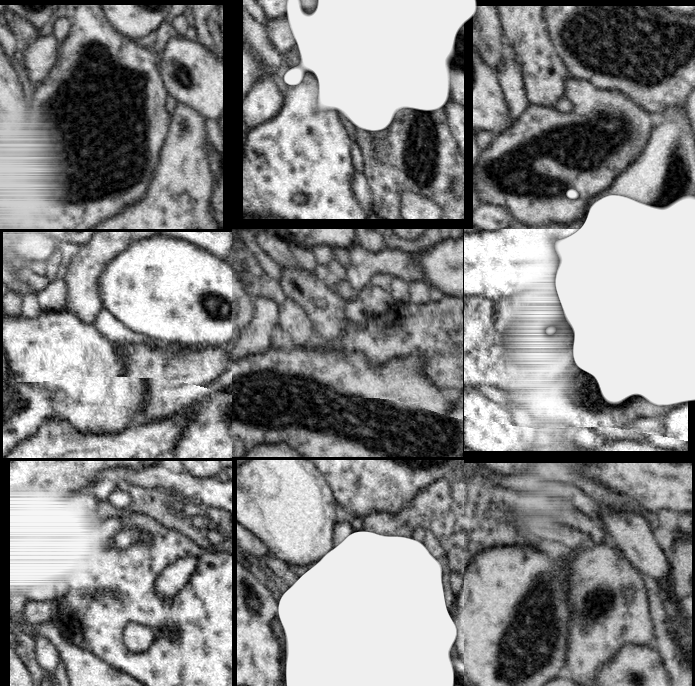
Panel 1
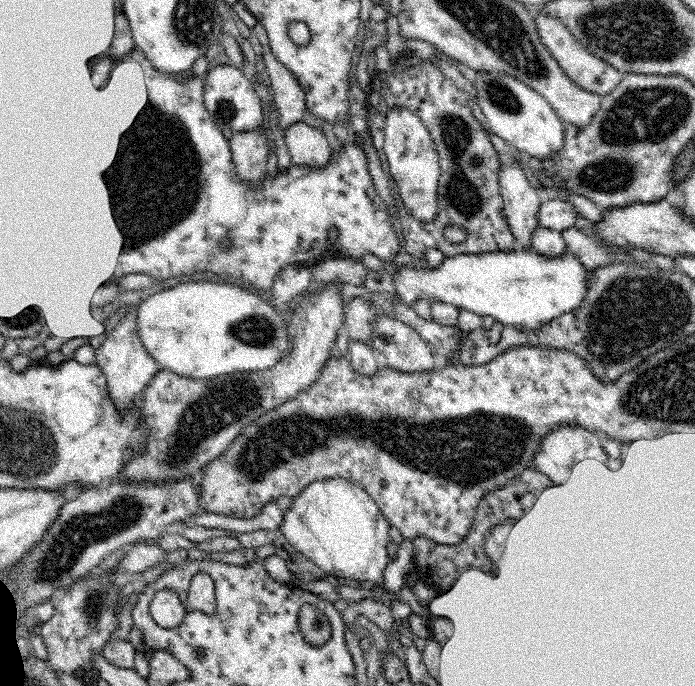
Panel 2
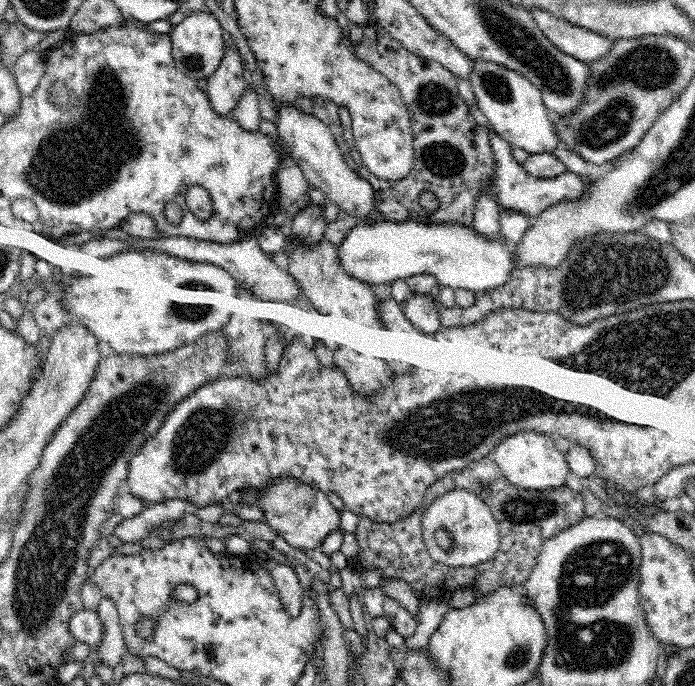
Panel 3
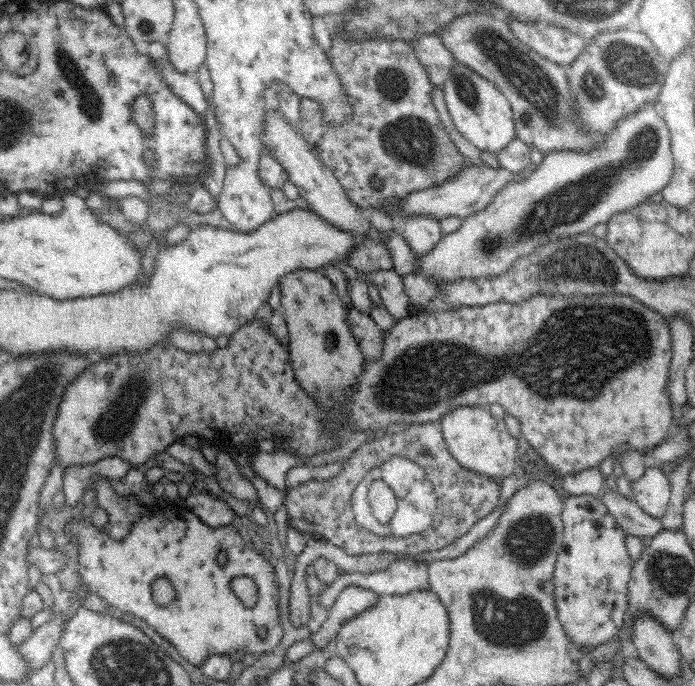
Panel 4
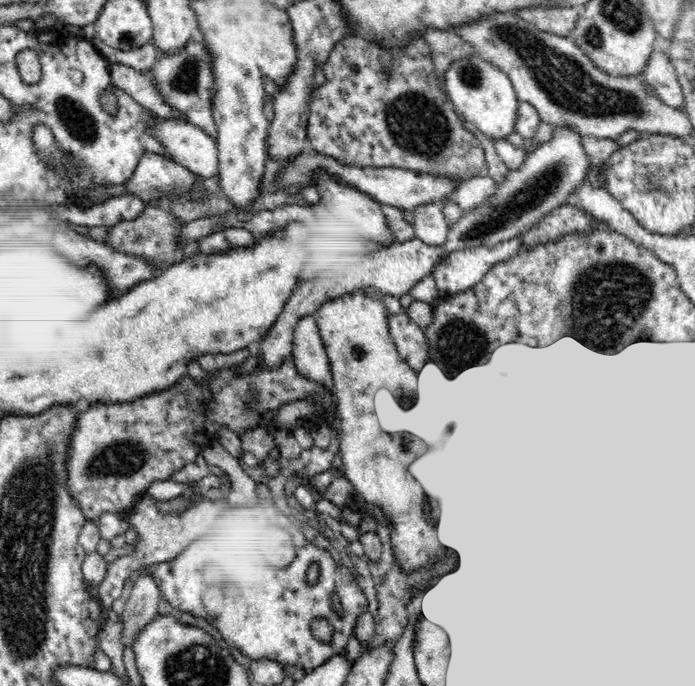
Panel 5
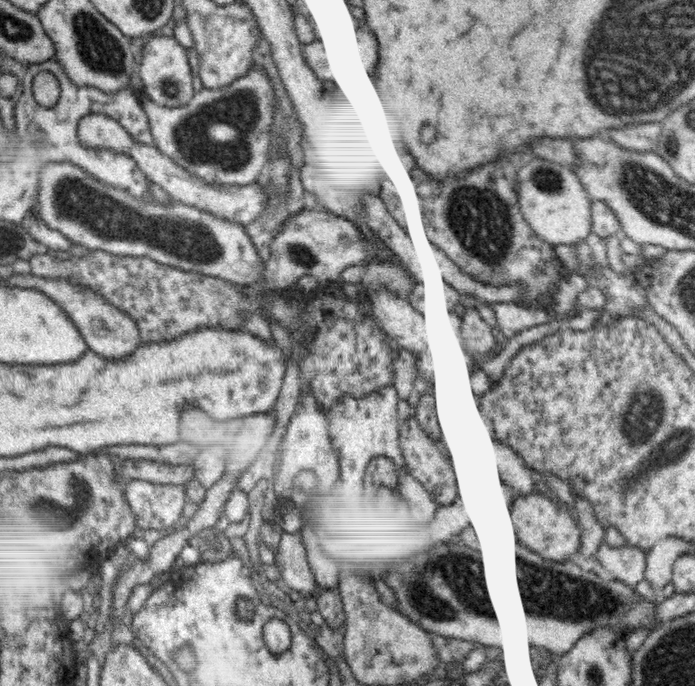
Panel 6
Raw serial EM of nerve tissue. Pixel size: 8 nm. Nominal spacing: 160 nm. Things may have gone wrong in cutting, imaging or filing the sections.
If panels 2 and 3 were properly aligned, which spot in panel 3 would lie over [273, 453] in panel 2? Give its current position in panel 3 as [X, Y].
[222, 433]

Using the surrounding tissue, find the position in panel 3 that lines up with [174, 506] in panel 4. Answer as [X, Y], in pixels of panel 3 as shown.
[241, 555]

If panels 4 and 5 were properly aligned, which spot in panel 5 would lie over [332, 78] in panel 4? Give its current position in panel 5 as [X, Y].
[318, 69]

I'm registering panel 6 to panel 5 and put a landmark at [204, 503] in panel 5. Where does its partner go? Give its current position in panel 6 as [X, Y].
[176, 562]

